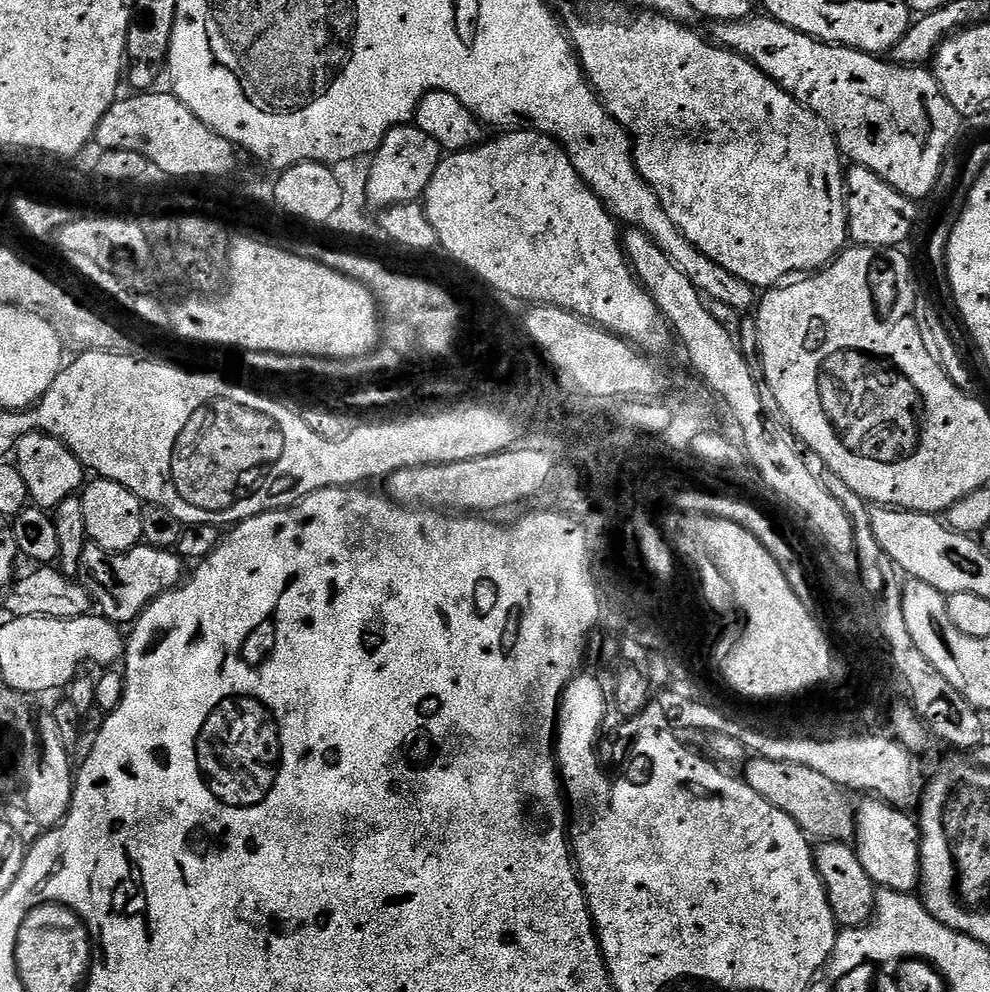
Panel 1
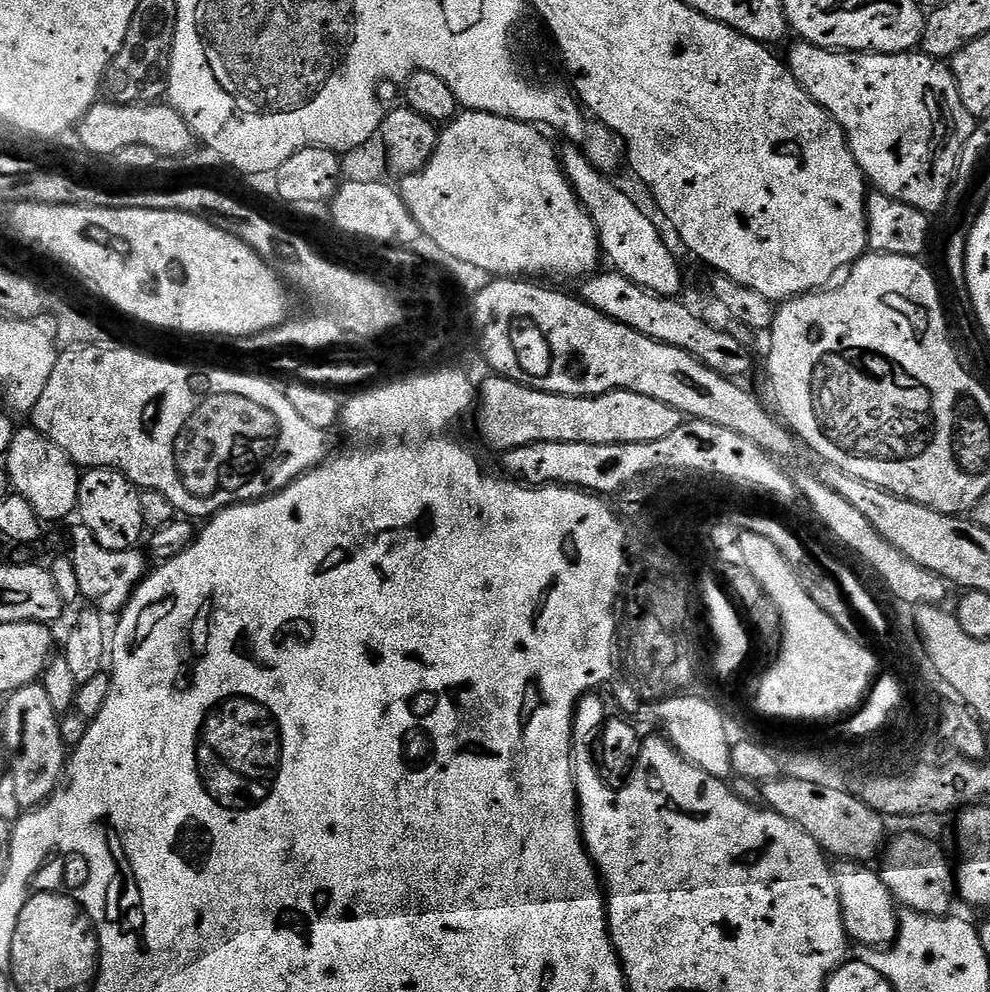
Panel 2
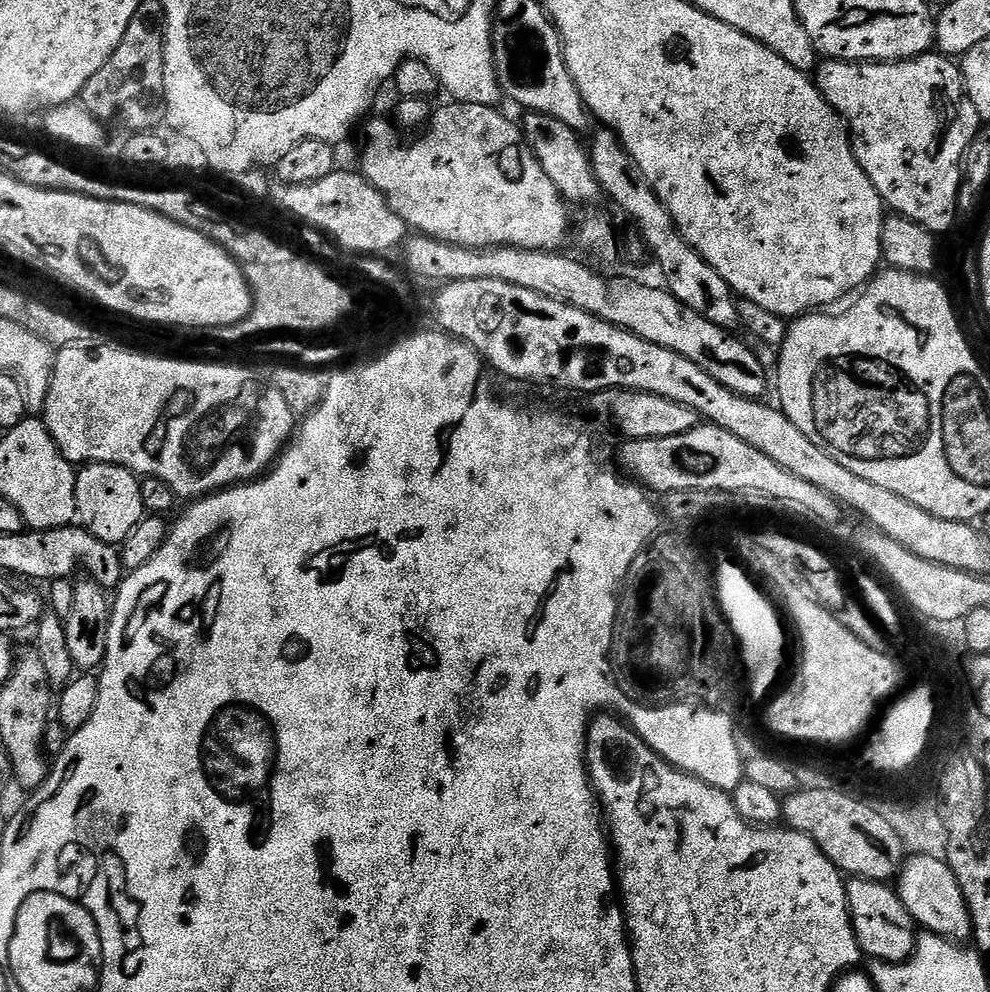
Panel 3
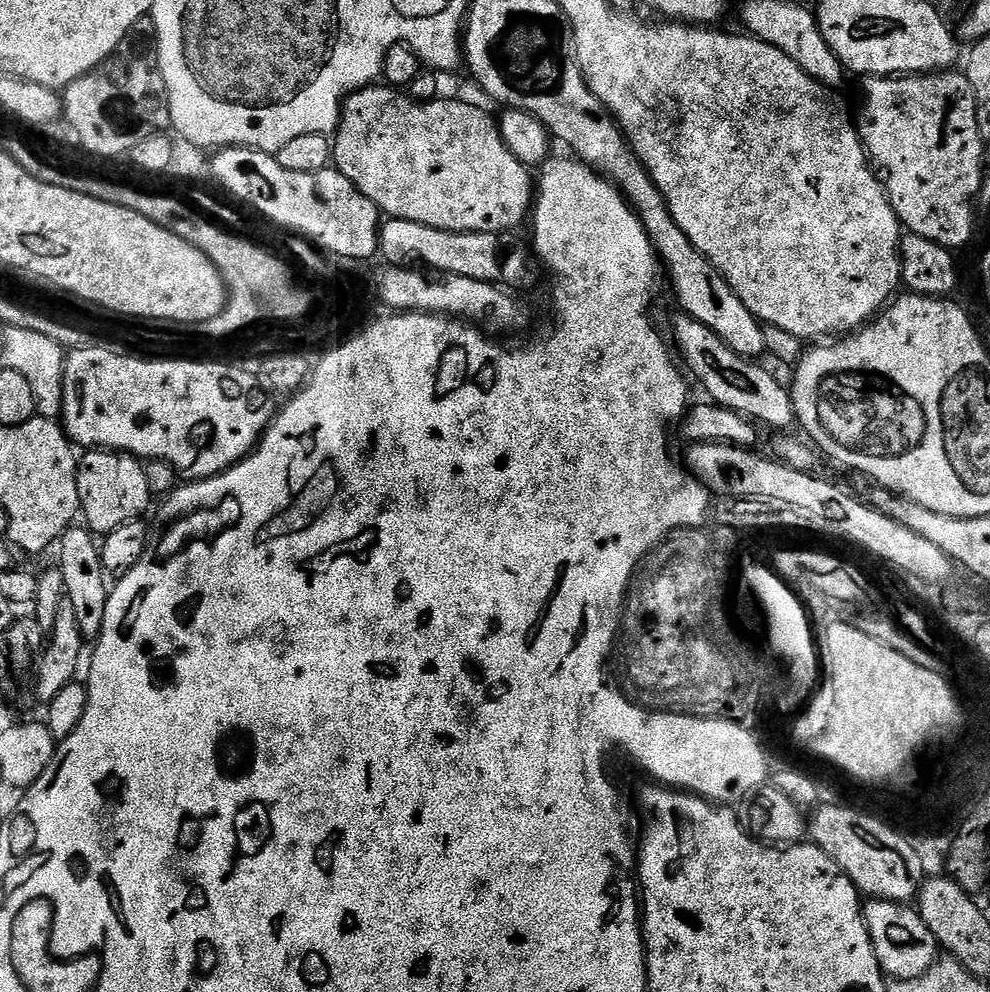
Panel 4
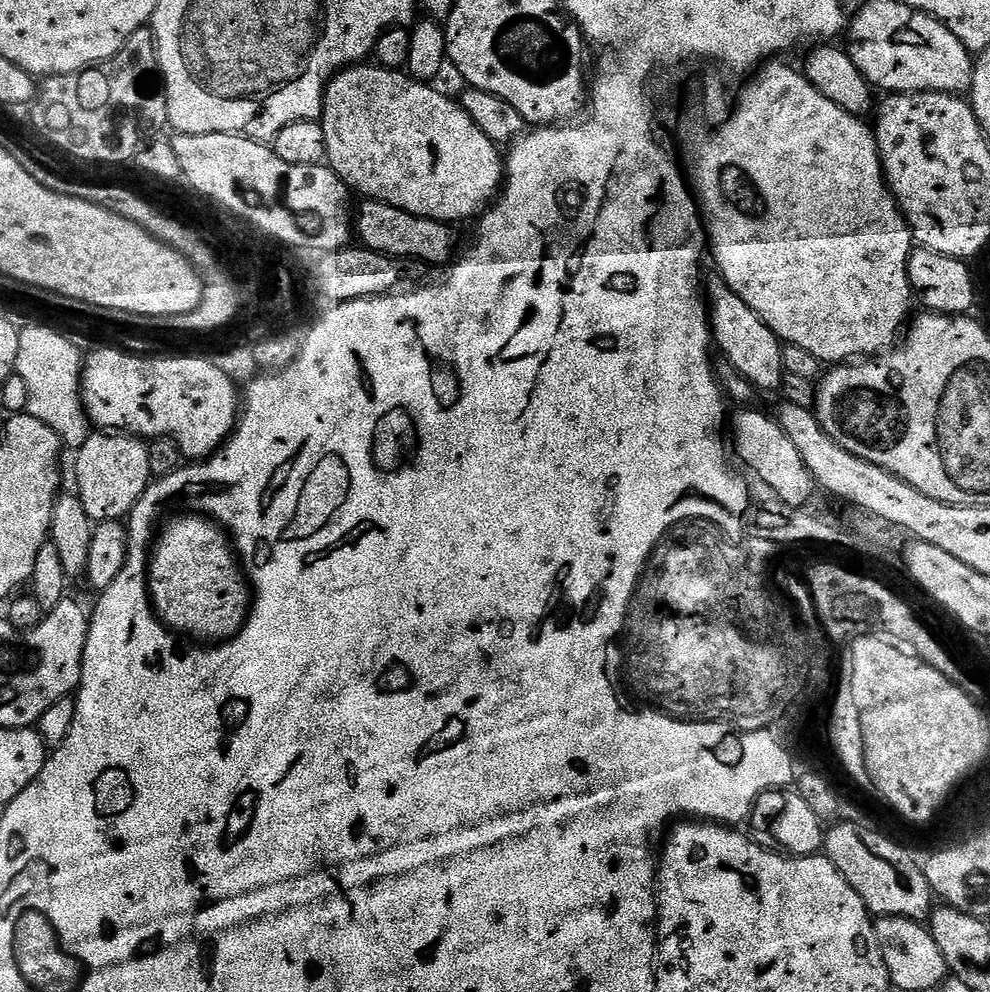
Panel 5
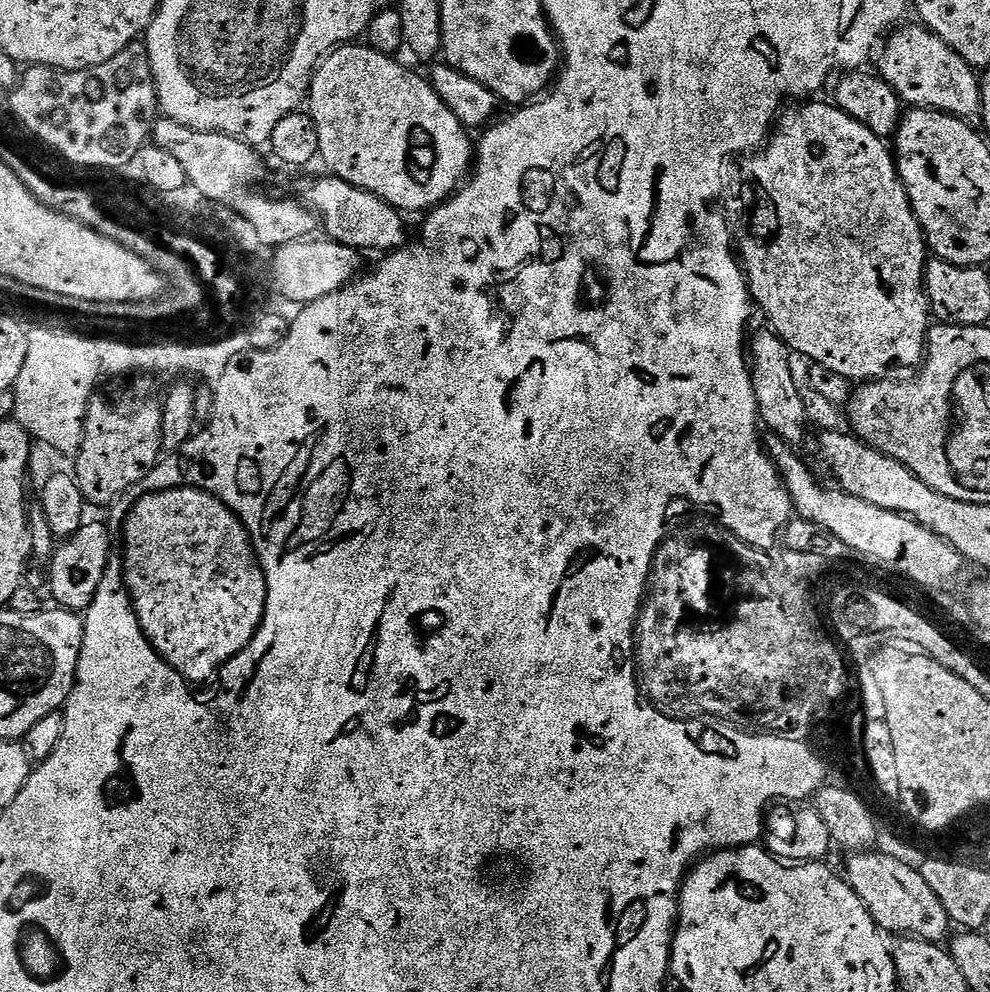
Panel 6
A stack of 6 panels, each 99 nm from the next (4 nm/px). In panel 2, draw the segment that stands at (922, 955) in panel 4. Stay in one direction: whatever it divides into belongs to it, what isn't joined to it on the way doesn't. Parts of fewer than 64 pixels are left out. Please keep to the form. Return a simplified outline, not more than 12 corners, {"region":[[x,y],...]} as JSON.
{"region":[[835,865],[849,941],[880,950],[900,935],[879,871]]}

